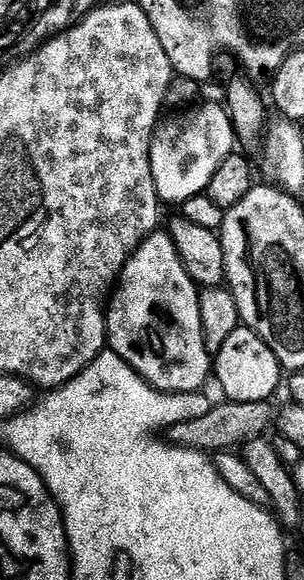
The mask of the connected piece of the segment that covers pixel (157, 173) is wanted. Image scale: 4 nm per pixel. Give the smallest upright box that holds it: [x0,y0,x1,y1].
[150,102,235,204]

